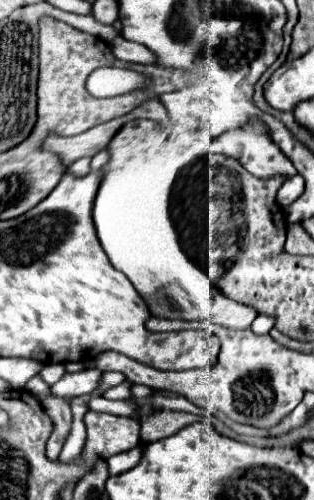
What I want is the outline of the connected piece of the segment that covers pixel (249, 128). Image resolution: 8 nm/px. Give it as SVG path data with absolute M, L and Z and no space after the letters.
M251 120L243 128L233 128L225 134L217 136L215 148L211 148L211 152L237 156L241 160L241 164L245 166L245 170L249 170L257 178L271 178L277 174L283 174L285 178L295 176L295 168L293 168L291 160L287 160L287 156L283 156L283 152L279 152L279 146L267 136L267 128L263 128L263 124L259 124L259 120Z

